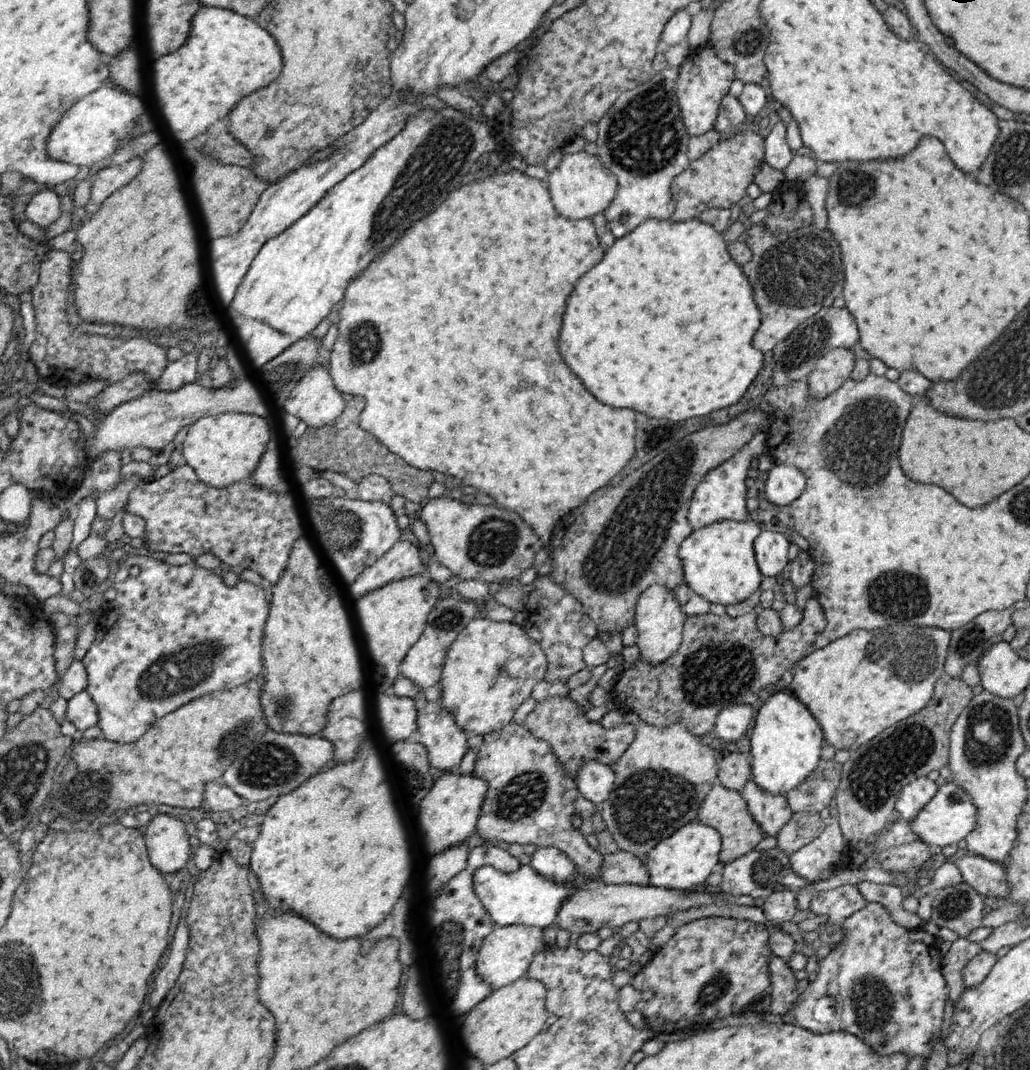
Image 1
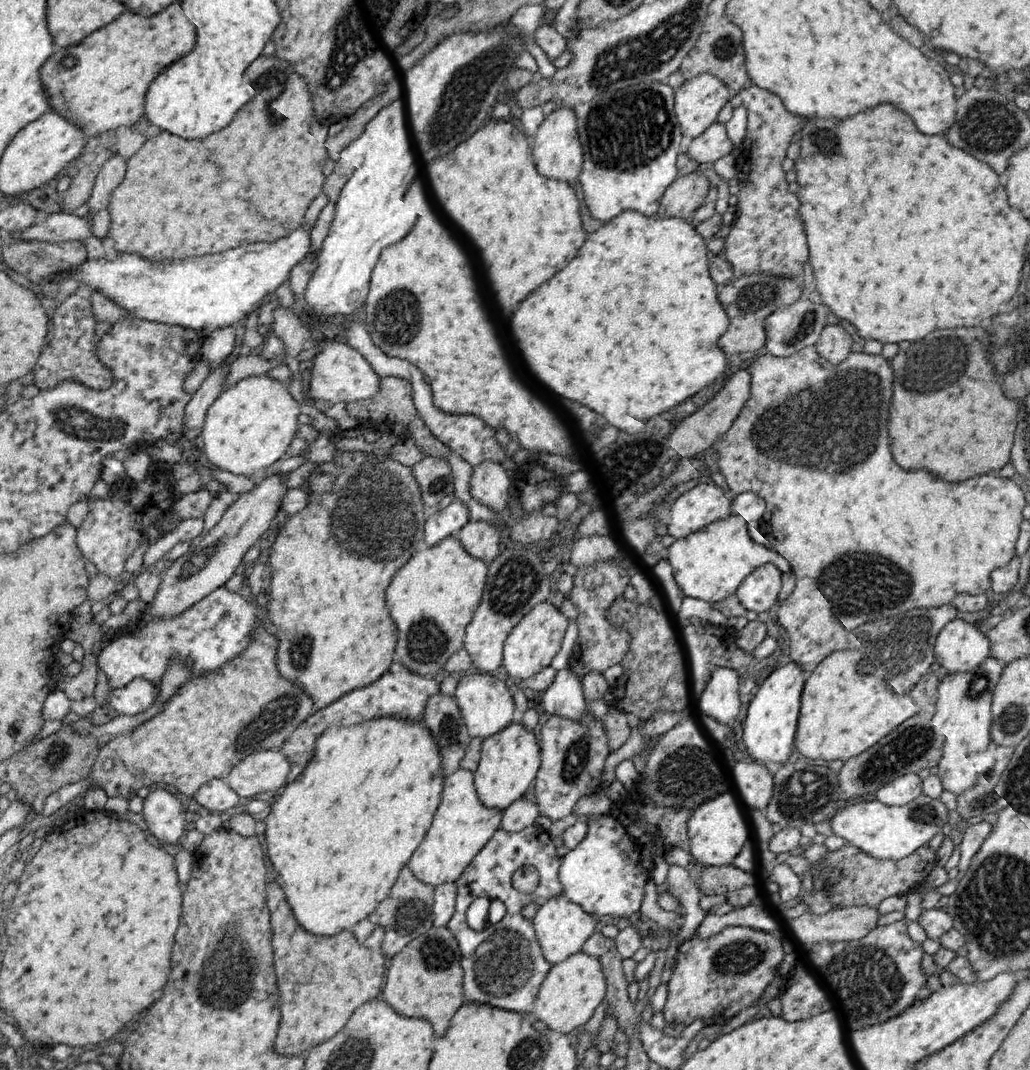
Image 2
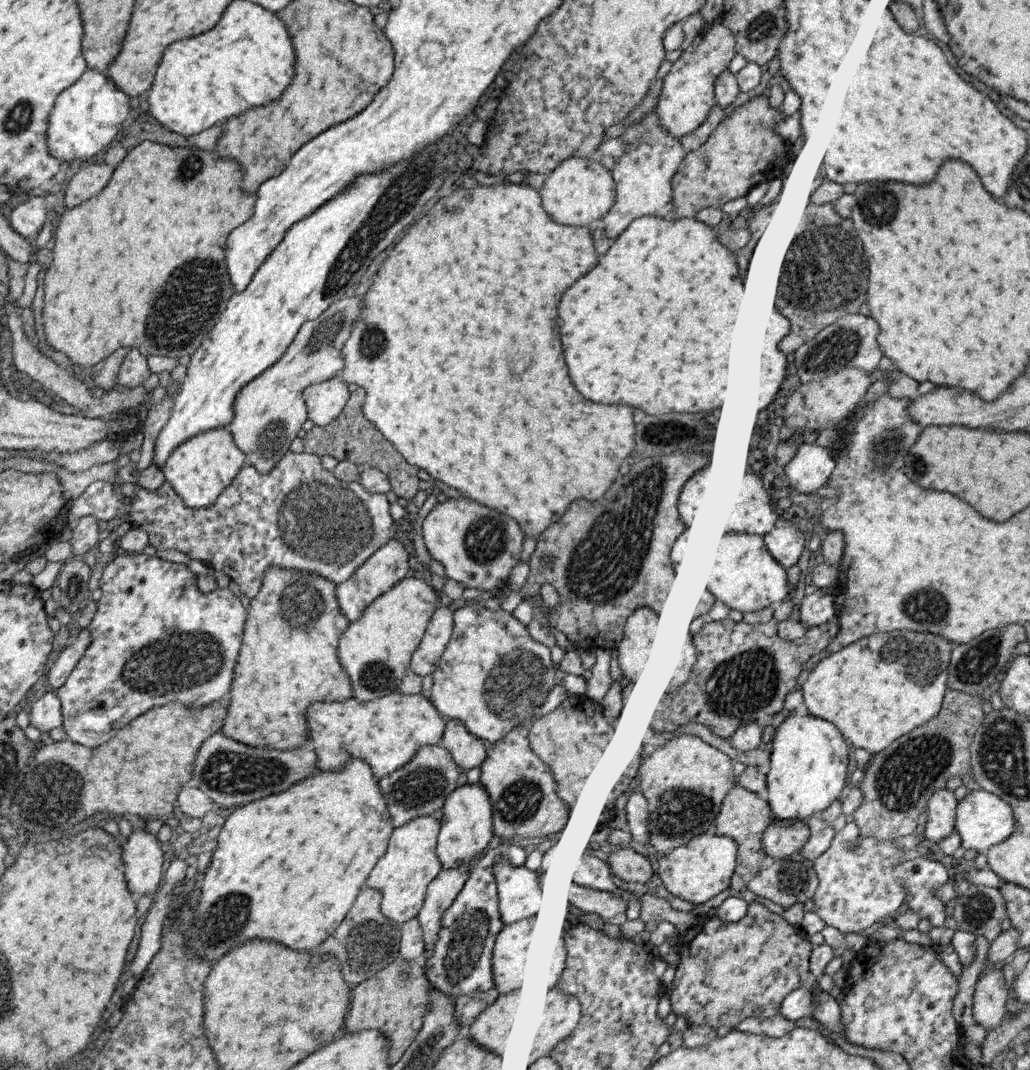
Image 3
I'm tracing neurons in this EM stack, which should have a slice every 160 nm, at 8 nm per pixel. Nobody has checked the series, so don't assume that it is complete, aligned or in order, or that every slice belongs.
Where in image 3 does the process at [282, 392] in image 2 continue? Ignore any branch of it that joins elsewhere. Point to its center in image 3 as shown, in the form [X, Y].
[203, 468]

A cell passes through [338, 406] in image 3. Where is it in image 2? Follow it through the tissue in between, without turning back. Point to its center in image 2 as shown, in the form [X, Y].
[339, 375]

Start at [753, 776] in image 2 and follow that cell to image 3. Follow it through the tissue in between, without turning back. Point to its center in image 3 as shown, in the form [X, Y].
[779, 840]

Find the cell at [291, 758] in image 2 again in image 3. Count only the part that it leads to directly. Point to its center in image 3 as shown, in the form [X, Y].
[387, 733]

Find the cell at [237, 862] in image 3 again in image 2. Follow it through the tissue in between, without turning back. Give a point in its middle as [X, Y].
[339, 834]

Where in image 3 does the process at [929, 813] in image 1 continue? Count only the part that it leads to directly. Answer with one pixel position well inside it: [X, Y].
[983, 820]

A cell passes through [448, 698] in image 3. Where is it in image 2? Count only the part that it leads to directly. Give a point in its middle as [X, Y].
[532, 645]

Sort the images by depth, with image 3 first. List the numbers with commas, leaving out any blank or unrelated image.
3, 1, 2

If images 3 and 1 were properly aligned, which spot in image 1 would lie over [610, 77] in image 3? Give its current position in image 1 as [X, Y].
[615, 83]

